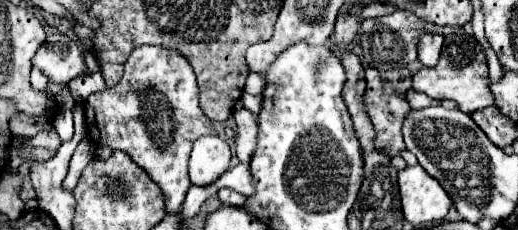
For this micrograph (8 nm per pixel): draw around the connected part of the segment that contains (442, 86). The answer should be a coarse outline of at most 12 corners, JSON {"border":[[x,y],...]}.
{"border":[[470,28],[446,36],[414,90],[466,114],[492,106],[486,52]]}

